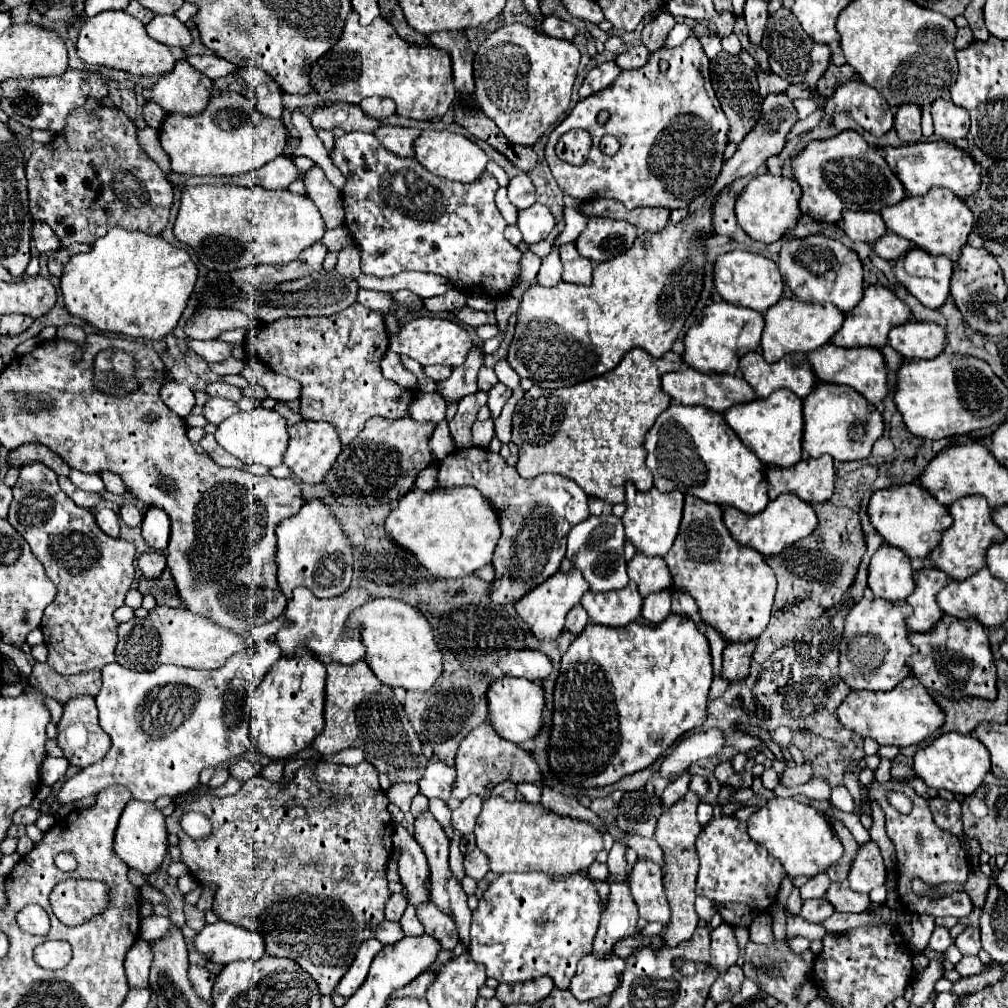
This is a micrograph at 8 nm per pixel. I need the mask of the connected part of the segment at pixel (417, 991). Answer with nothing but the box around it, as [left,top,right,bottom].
[391,971,435,999]

